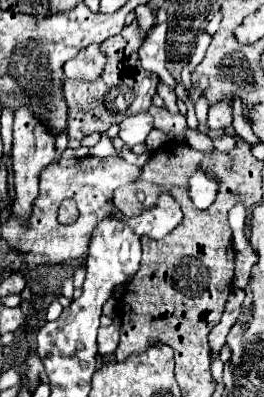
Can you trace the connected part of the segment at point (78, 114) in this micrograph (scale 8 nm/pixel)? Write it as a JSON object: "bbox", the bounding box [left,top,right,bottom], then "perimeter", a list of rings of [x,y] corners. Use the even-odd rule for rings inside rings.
{"bbox":[64,20,158,137],"perimeter":[[[134,20],[118,35],[102,43],[108,55],[108,63],[100,81],[94,81],[94,83],[90,81],[84,83],[74,79],[64,81],[64,93],[68,101],[68,113],[70,113],[68,137],[86,137],[94,131],[104,133],[108,131],[108,127],[122,123],[126,117],[138,115],[150,109],[152,97],[156,95],[156,87],[158,87],[158,75],[142,69],[140,57],[138,57],[138,49],[142,43],[144,43],[142,31]]]}

